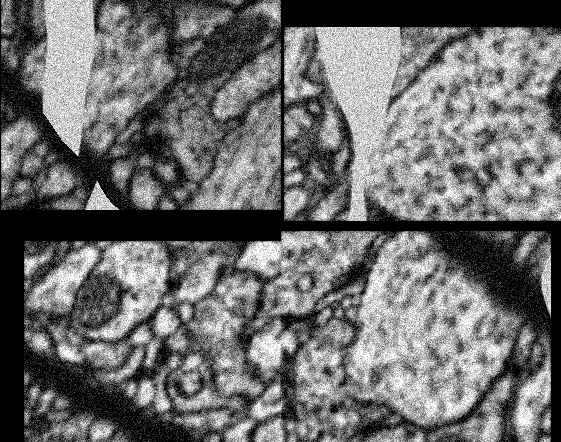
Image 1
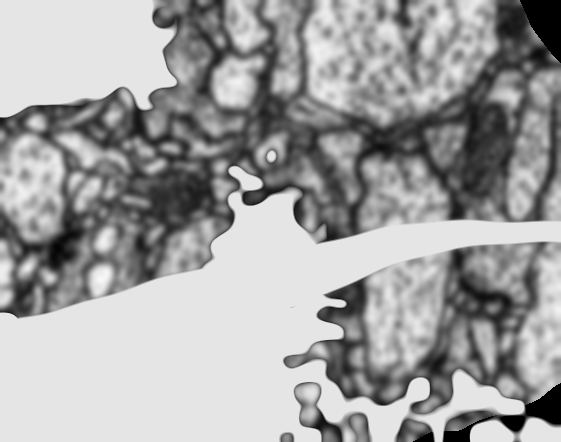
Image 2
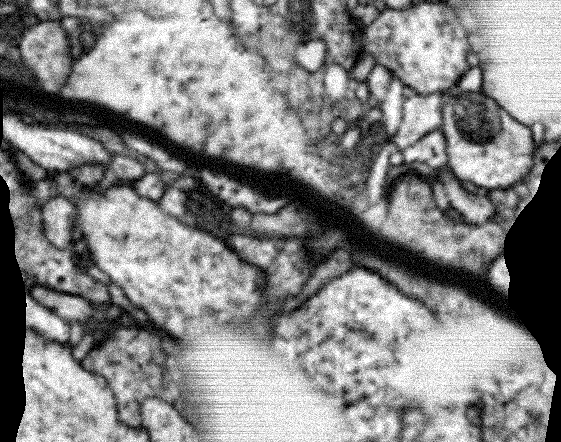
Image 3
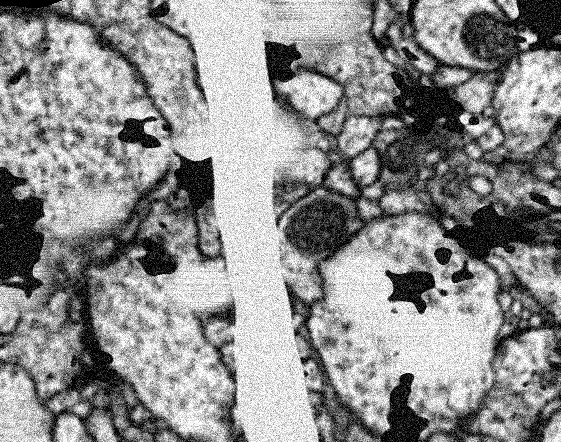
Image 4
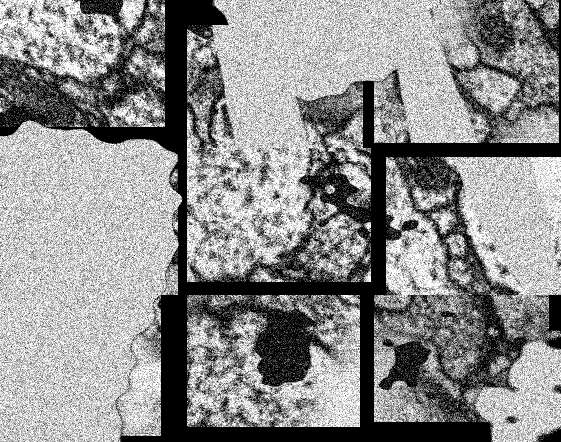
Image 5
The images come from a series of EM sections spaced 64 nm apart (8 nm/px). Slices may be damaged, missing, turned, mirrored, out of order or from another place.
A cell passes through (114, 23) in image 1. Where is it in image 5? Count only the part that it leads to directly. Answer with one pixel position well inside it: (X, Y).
(542, 311)

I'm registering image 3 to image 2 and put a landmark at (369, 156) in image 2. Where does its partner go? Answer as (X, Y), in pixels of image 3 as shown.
(269, 291)

